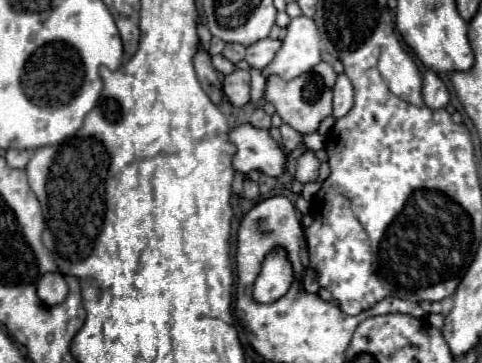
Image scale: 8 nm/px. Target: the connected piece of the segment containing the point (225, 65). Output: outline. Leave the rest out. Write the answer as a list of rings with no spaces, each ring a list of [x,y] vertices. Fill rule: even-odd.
[[[214,55],[212,57],[212,65],[214,65],[214,69],[218,71],[218,73],[222,73],[222,75],[228,75],[228,73],[232,73],[234,71],[234,63],[230,63],[226,57],[222,57],[222,55]]]

